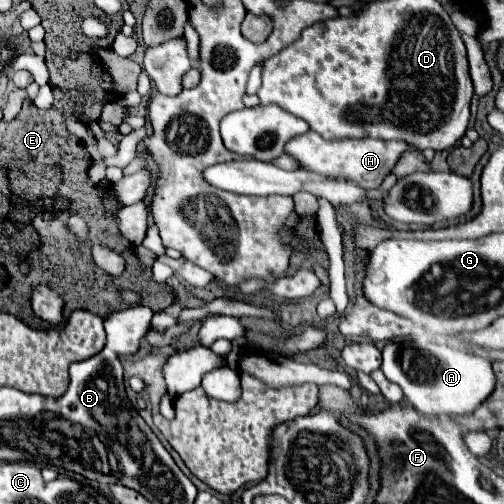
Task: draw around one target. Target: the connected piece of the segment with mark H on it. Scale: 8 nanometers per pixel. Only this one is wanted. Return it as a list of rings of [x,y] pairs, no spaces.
[[[306,132],[302,136],[292,138],[286,144],[286,152],[290,152],[304,170],[314,170],[324,176],[350,176],[350,180],[358,180],[366,184],[366,188],[378,188],[382,180],[392,172],[398,160],[406,152],[418,150],[416,146],[404,140],[374,140],[374,138],[342,138],[342,140],[324,140],[316,132]]]

